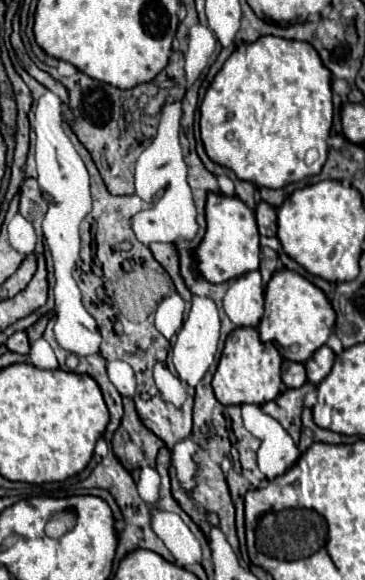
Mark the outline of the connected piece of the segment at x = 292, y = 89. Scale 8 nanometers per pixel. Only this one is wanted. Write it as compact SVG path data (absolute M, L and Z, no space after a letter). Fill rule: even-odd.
M265 35L247 45L243 57L229 57L225 61L223 69L209 85L199 111L201 139L213 163L229 167L241 181L253 181L257 187L281 189L289 183L317 175L325 163L327 137L333 119L331 73L323 67L323 63L319 63L319 55L315 55L315 49L309 43ZM229 111L233 111L235 117L227 121ZM309 149L317 149L319 159L307 167L305 153Z

